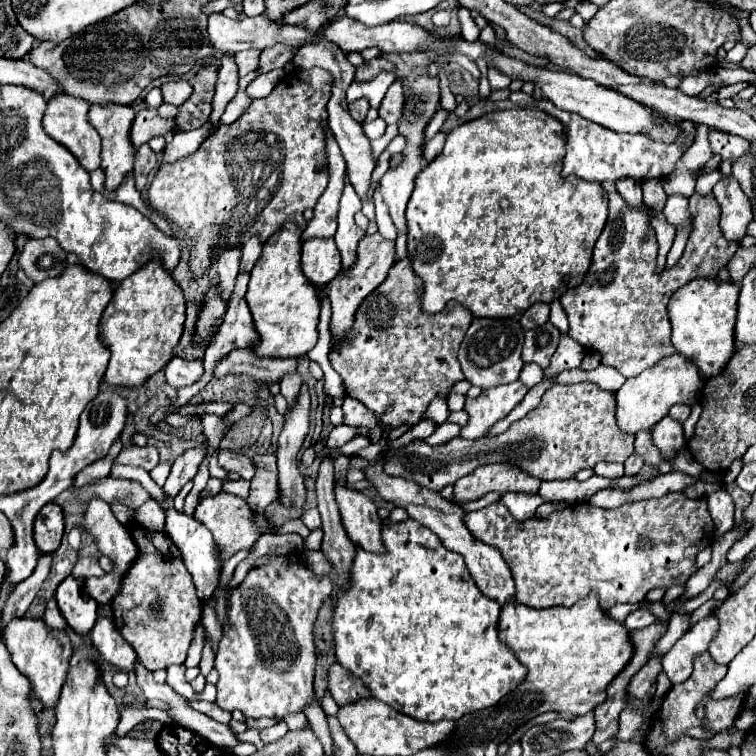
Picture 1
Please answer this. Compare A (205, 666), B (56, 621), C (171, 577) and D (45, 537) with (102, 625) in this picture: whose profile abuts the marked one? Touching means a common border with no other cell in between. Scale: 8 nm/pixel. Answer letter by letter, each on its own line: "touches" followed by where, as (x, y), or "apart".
A: apart
B: apart
C: touches (124, 638)
D: apart

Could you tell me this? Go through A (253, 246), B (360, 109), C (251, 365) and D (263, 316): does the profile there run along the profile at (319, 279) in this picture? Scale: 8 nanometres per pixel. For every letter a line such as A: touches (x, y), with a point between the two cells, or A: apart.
A: apart
B: apart
C: apart
D: touches (303, 271)

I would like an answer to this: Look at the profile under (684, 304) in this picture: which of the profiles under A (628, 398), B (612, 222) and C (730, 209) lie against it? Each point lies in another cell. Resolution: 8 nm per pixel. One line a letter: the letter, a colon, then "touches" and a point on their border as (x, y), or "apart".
A: touches (692, 361)
B: touches (669, 301)
C: apart

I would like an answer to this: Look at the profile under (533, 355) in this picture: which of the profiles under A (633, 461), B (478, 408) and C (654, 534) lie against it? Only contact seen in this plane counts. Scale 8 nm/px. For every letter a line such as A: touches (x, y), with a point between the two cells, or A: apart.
A: apart
B: apart
C: apart

